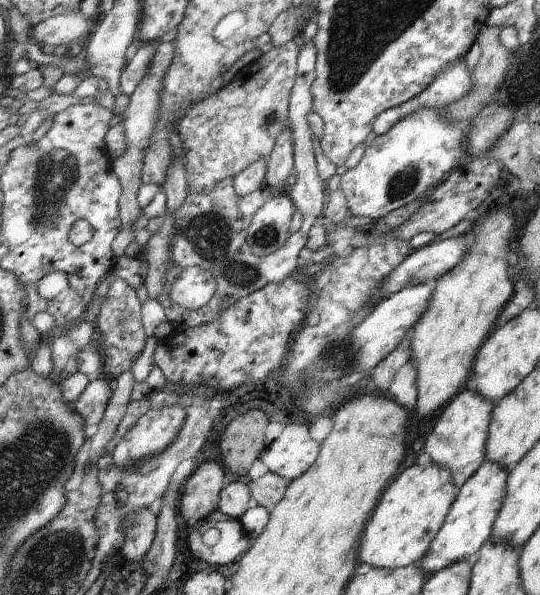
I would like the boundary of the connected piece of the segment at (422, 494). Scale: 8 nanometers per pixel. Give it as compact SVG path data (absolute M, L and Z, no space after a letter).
M430 462L428 465L415 465L405 469L384 492L380 505L377 505L365 533L361 539L361 563L366 563L375 569L399 569L420 562L425 553L432 548L433 541L440 533L441 527L448 518L448 513L453 508L458 497L459 488L452 481L452 474L449 469L435 465Z

